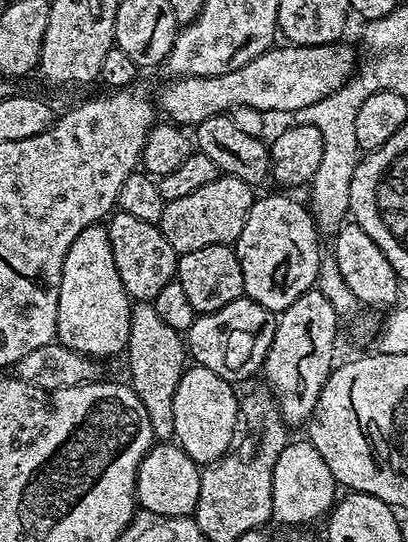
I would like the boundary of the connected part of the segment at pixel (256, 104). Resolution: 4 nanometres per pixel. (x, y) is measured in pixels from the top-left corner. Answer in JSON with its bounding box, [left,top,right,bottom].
[158,41,357,125]

